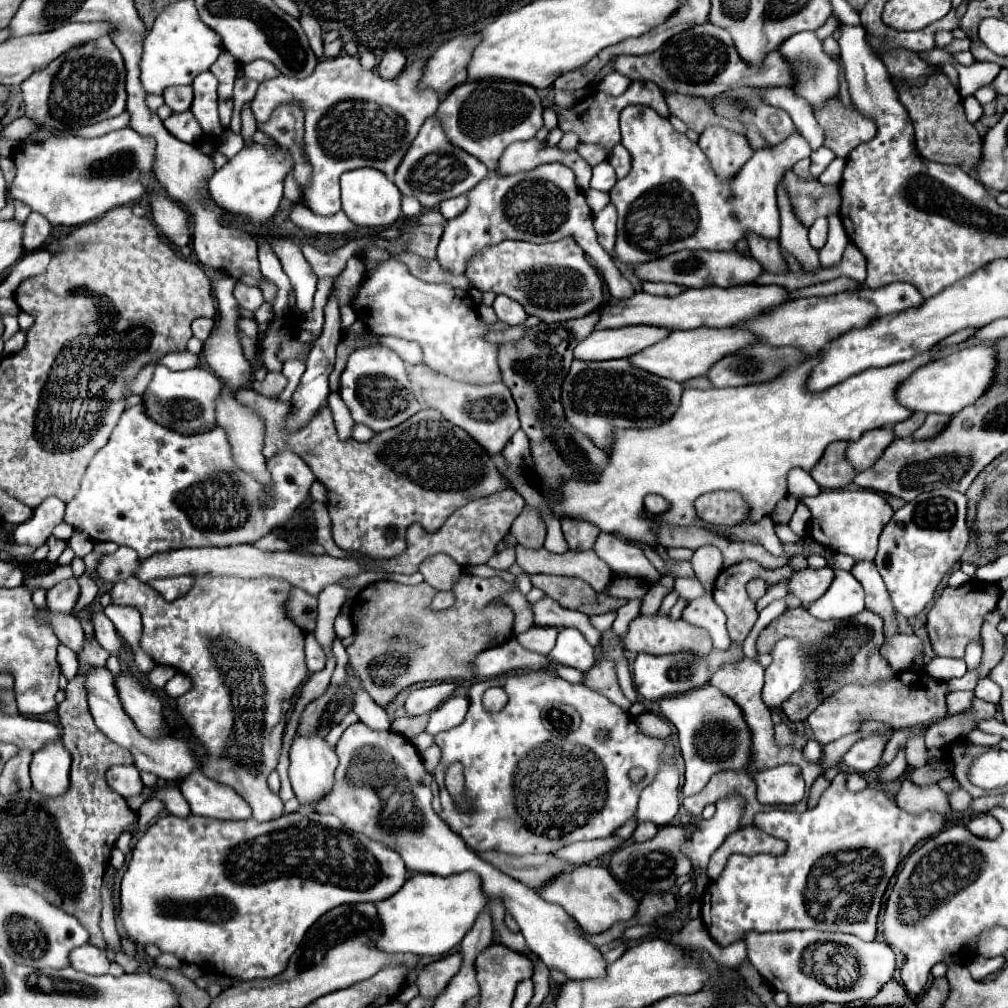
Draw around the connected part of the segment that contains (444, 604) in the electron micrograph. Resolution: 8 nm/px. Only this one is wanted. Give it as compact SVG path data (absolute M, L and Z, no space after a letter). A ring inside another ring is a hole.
M448 591L448 593L438 593L436 597L434 597L434 601L432 601L432 609L434 611L442 611L442 609L448 609L450 605L454 603L454 595Z

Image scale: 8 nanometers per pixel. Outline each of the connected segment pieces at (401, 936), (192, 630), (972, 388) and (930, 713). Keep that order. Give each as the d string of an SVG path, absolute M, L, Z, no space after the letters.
M414 873L392 897L378 901L378 919L382 923L382 933L378 937L378 951L412 953L412 955L446 955L450 953L472 927L474 919L486 907L486 897L480 891L480 877L476 873L458 875L422 875Z
M212 573L194 575L194 587L170 603L150 589L148 593L152 595L148 595L144 583L136 577L116 581L110 589L114 605L130 605L140 611L144 625L140 645L154 663L174 667L192 679L192 689L176 699L176 709L206 749L202 771L206 777L230 785L242 795L252 807L252 817L256 821L270 821L284 813L284 803L268 789L266 777L276 769L280 759L282 729L292 707L292 697L308 677L304 663L304 631L286 615L290 589L290 583L284 579L242 579L238 575Z
M974 345L918 367L906 381L898 385L896 399L902 407L914 413L920 411L920 413L954 415L962 407L974 403L986 391L992 377L994 377L992 345Z
M916 671L916 685L908 685L908 683L904 685L904 681L898 675L888 681L880 681L872 685L852 683L834 691L834 695L822 701L822 705L818 705L816 711L806 721L814 733L814 739L822 745L836 741L842 735L858 731L860 725L866 721L880 721L890 725L892 729L914 729L920 725L928 725L932 719L942 721L946 717L952 717L946 707L948 693L950 689L946 681L934 679L922 671Z

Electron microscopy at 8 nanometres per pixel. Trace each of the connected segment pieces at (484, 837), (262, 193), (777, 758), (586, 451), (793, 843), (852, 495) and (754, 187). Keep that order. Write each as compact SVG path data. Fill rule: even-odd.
M516 671L516 673L506 673L498 675L494 679L486 679L480 683L474 683L468 693L470 707L466 713L466 719L462 725L438 733L436 745L442 749L442 761L436 767L436 781L440 789L440 803L442 803L442 813L440 819L454 831L458 833L466 845L472 851L504 851L510 855L526 855L526 853L552 853L564 845L576 843L576 841L588 841L588 839L602 839L610 837L620 825L628 823L638 805L638 797L642 787L650 785L650 779L654 779L658 767L666 763L666 759L676 759L674 757L674 745L672 739L654 739L644 735L636 721L630 719L630 713L620 709L618 705L610 703L604 695L598 695L598 691L586 687L586 685L572 685L564 681L562 677L554 675L552 671ZM488 687L502 687L508 693L508 705L498 711L490 713L482 705L482 695ZM544 703L566 703L576 707L580 719L598 719L598 727L580 727L574 733L572 743L574 745L584 745L584 747L538 747L538 743L546 743L550 739L550 733L542 729L542 707ZM604 727L608 729L610 737L608 741L598 741L596 733L598 729ZM528 755L526 761L522 761L522 779L514 783L514 771L518 771L518 759L523 759ZM462 763L464 765L464 779L466 779L466 793L474 803L474 813L460 813L454 807L452 797L448 795L444 787L444 773L450 765ZM632 767L644 767L646 777L640 783L632 783L628 779L628 771Z
M256 143L252 149L242 149L242 153L232 157L210 177L210 199L232 217L240 217L256 225L268 223L282 201L282 181L290 171L292 159L286 151L280 147L266 149L264 145Z
M743 657L738 662L726 664L718 669L712 675L710 682L714 687L718 687L722 693L726 693L734 703L738 703L738 707L742 709L742 713L746 717L746 723L748 723L748 727L752 731L752 757L754 757L752 767L754 769L768 769L768 767L776 767L776 765L782 765L782 763L794 763L794 765L798 765L802 769L804 779L806 779L806 789L810 789L812 781L822 775L822 767L818 763L808 763L800 749L796 749L792 745L788 745L784 749L784 747L780 747L776 743L770 709L766 707L766 703L760 697L760 691L764 686L764 673L765 668L763 666L754 660Z
M596 311L562 323L538 323L530 327L518 341L502 341L498 343L498 365L502 371L502 383L506 383L512 391L512 397L518 405L518 415L522 423L522 431L528 435L532 443L532 457L536 469L548 485L556 485L562 475L596 475L602 465L608 461L606 453L600 451L586 435L578 433L564 415L564 407L560 401L562 381L566 379L572 363L572 349L578 341L594 331L598 321Z
M840 771L830 787L822 793L818 805L804 813L796 811L768 811L754 817L753 824L776 839L786 841L788 849L784 855L732 855L722 871L722 875L710 885L701 897L701 918L710 939L726 947L730 943L742 941L746 933L758 931L786 931L786 929L820 929L820 931L840 931L852 933L862 941L872 941L876 933L876 919L880 913L880 901L886 891L890 877L894 875L898 863L914 849L914 845L930 835L944 829L948 817L932 811L922 815L910 815L902 811L884 791L866 787L864 791L852 793L846 787L848 773Z
M838 489L838 491L822 491L818 497L802 499L812 511L812 525L810 525L810 537L824 547L860 559L874 559L878 535L882 533L882 527L890 521L892 509L882 497L882 493L866 491L866 489Z
M628 105L620 113L620 129L622 145L632 157L632 169L610 189L610 201L614 201L618 211L618 239L614 257L630 265L652 261L682 249L734 251L736 243L746 239L750 233L764 239L778 239L780 215L776 207L776 185L788 167L804 157L810 157L812 153L808 141L800 133L794 133L780 145L756 151L752 159L738 171L738 175L730 179L718 179L698 143L692 143L684 133L678 133L670 121L660 117L654 109L644 105Z

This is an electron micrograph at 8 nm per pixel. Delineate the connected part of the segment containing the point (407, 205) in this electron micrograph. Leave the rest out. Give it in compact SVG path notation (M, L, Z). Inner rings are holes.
M402 197L402 213L404 217L418 217L422 213L422 203L418 203L418 199L410 199L410 197Z

